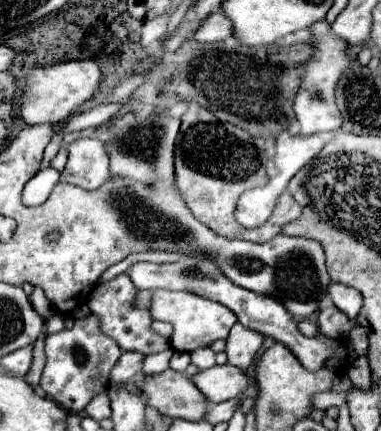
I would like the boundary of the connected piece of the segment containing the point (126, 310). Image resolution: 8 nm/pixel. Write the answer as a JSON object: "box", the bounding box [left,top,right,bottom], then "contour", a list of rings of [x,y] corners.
{"box":[87,274,171,355],"contour":[[[119,274],[111,282],[95,286],[93,292],[89,294],[89,302],[87,304],[91,304],[89,306],[91,314],[99,318],[103,334],[107,334],[109,338],[115,338],[121,350],[137,351],[149,355],[171,348],[167,338],[161,338],[161,336],[151,332],[151,314],[149,314],[149,310],[133,308],[135,294],[137,294],[137,288],[131,286],[131,280],[127,278],[127,274]]]}

